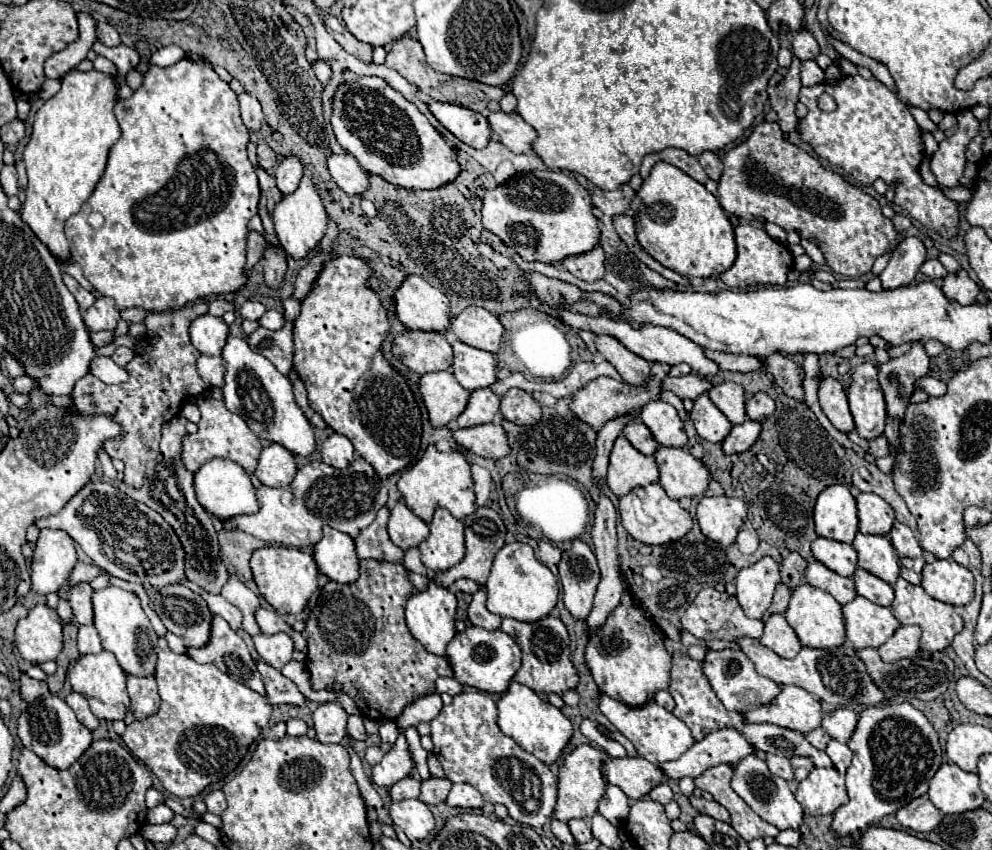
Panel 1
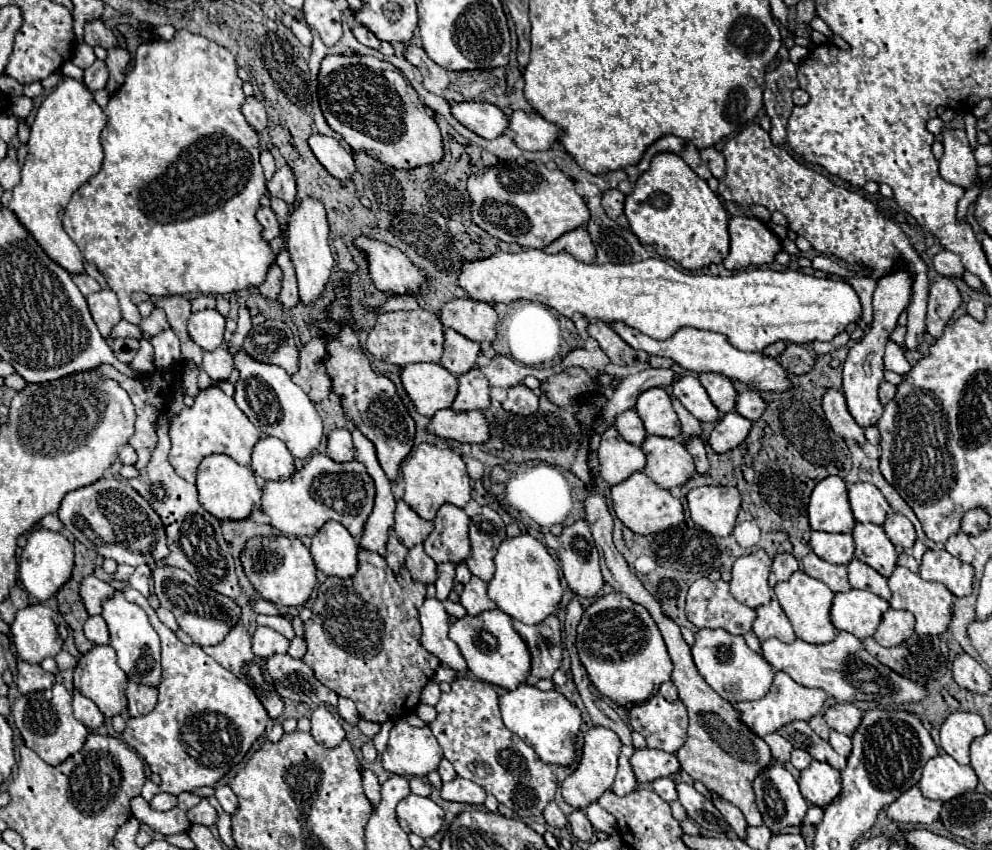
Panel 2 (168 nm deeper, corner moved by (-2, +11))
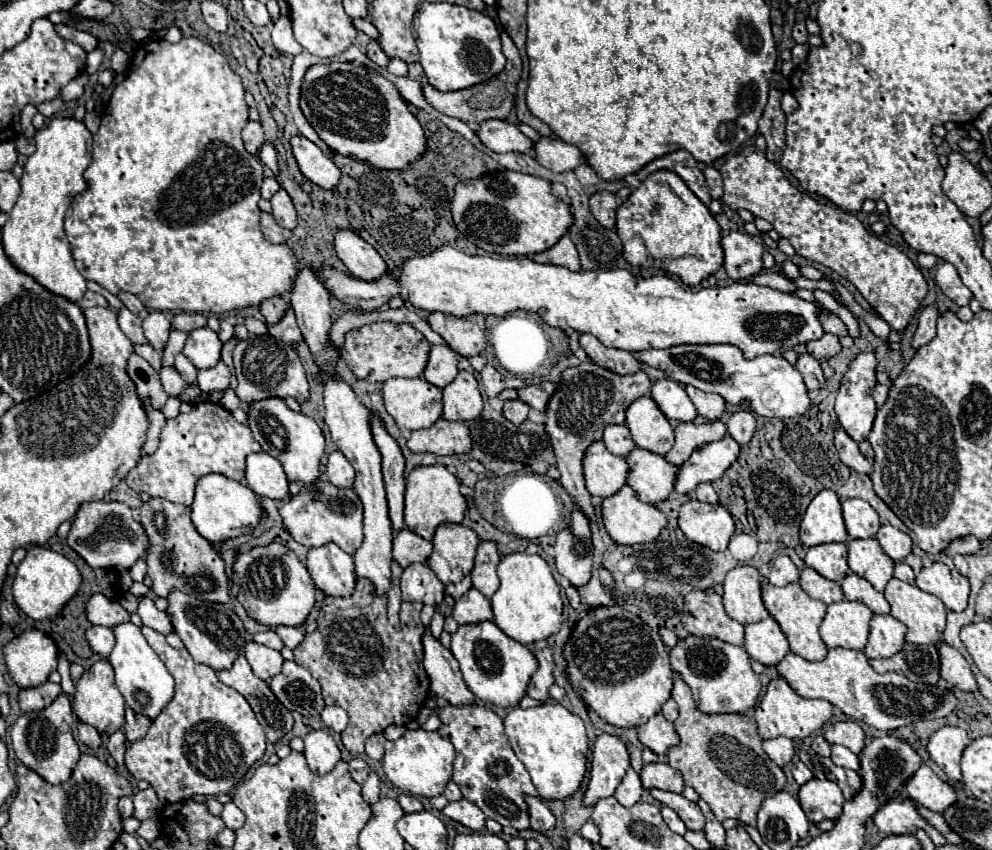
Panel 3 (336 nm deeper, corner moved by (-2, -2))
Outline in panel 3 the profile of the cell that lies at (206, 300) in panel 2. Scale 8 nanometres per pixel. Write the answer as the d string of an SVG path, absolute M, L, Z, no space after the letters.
M181 312L181 314L175 314L171 318L171 328L173 330L191 332L191 330L201 328L205 324L207 324L207 316L203 316L203 314L187 314L187 312Z

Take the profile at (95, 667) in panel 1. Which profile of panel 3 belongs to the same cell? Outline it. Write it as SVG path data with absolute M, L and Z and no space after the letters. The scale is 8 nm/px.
M105 660L95 662L89 670L83 672L81 680L75 684L75 698L73 698L73 710L79 718L79 722L85 722L93 726L99 734L113 734L123 728L125 724L125 700L121 692L115 686L113 680L113 666Z

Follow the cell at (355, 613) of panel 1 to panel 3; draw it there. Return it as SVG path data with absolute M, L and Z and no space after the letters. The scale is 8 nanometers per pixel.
M359 578L349 598L327 596L321 602L317 630L305 634L305 640L293 650L295 662L319 680L325 704L341 706L349 714L341 742L351 754L363 754L365 740L389 724L405 726L415 720L429 694L421 644L425 628L417 622L421 604L403 602L397 628L389 624L385 608L387 598L375 596L371 582Z

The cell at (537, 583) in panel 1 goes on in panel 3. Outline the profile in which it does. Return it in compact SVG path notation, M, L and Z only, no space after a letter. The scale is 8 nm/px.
M509 554L497 566L501 580L499 590L491 598L495 624L513 640L533 644L557 634L563 622L563 602L559 586L551 574L549 564L537 554Z

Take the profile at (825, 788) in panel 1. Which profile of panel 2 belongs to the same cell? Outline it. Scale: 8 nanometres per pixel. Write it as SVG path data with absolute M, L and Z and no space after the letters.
M813 761L799 777L801 795L817 807L827 807L841 793L841 773L825 761Z

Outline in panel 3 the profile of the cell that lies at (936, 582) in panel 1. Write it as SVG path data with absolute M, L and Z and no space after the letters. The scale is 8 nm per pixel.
M933 562L933 564L925 566L917 574L915 586L923 592L929 592L929 594L935 594L937 598L941 598L941 602L945 604L947 610L963 612L967 608L969 580L965 576L961 576L957 570L953 574L953 570L947 568L947 564L943 564L943 562Z

